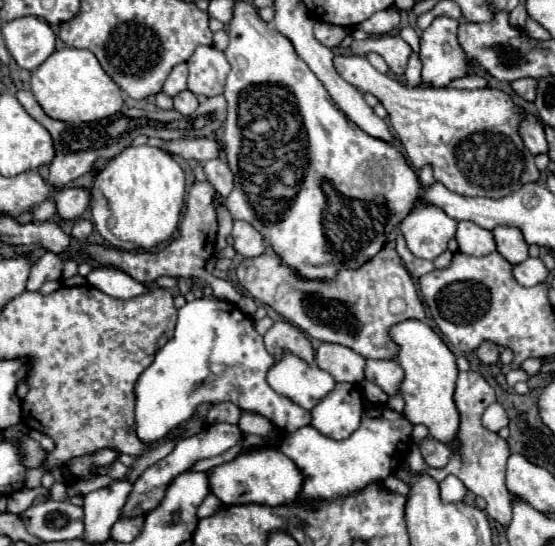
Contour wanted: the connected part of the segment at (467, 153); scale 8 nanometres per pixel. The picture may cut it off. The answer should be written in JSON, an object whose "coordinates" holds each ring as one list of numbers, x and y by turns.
{"coordinates":[[334,56,336,72,360,92,372,92,388,110,390,124,400,138,412,168,432,166,434,180,462,196,504,198,528,182,538,180,534,156,518,136,518,114,510,96,500,90,408,88,378,72,364,56]]}

